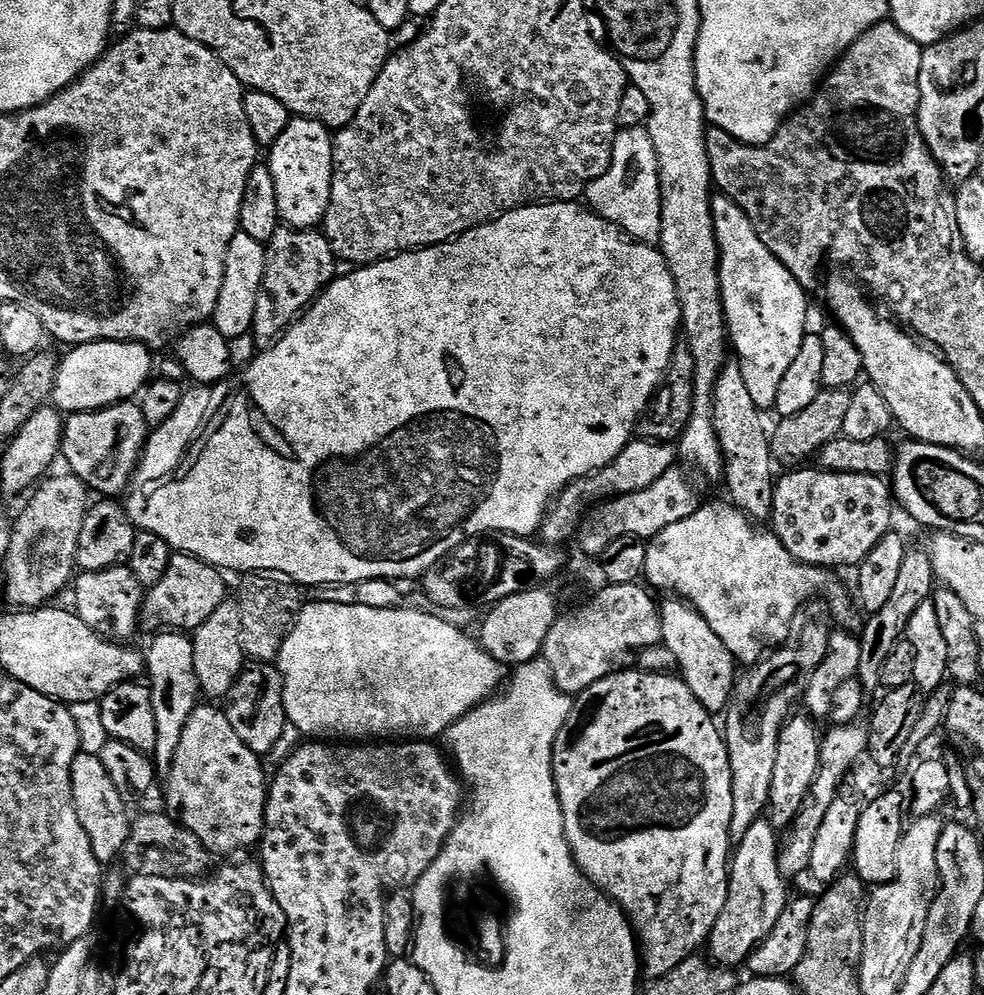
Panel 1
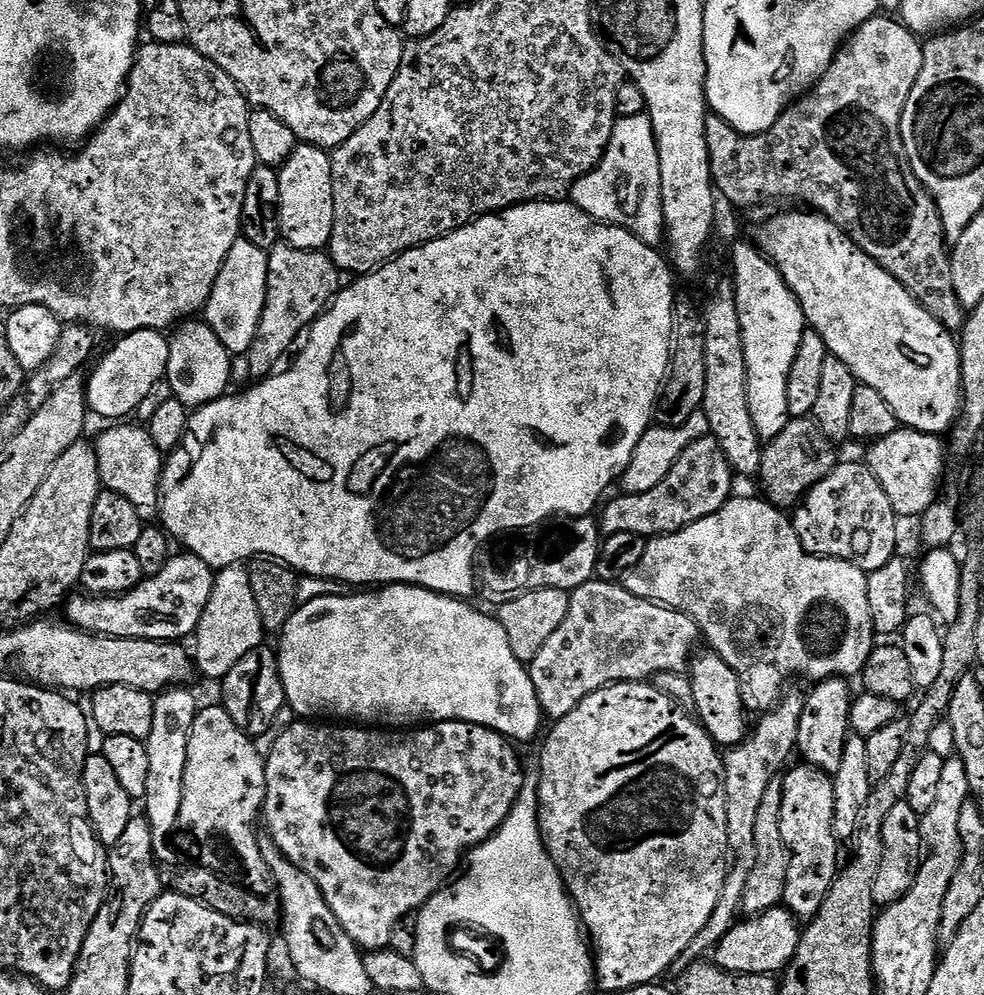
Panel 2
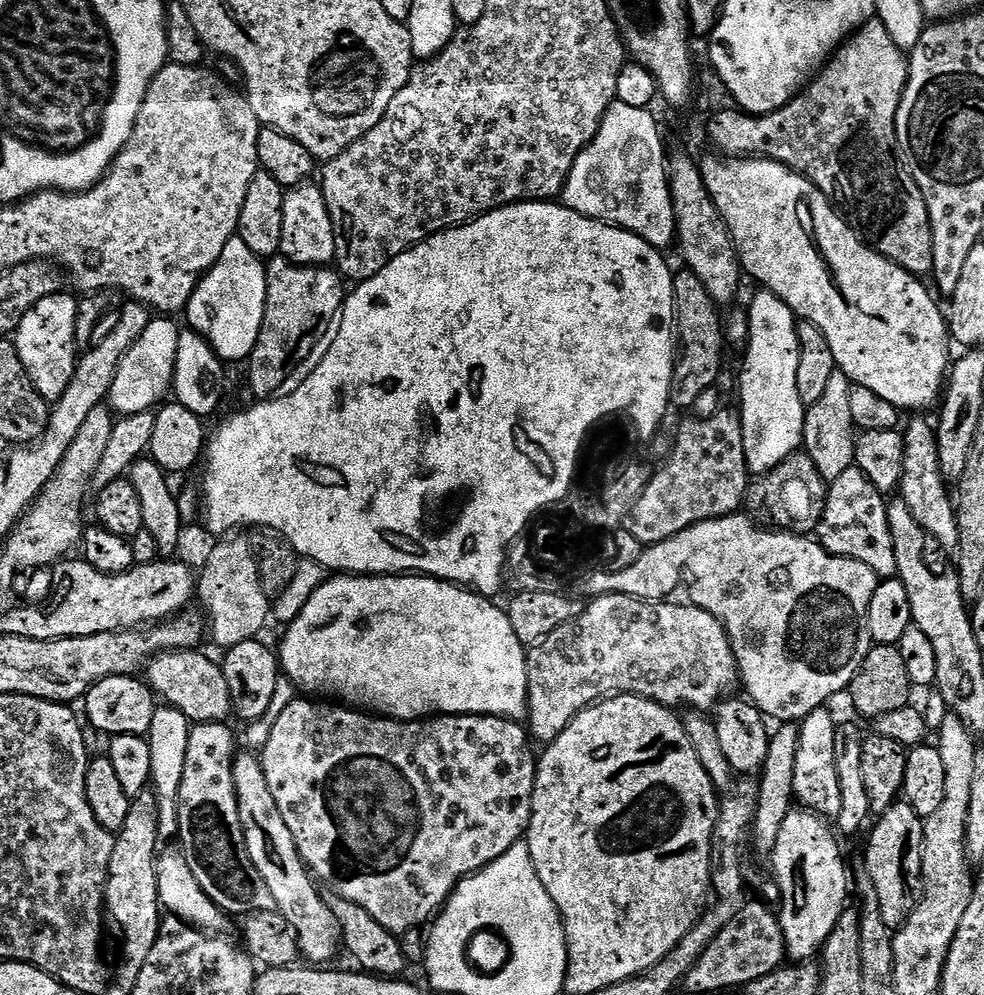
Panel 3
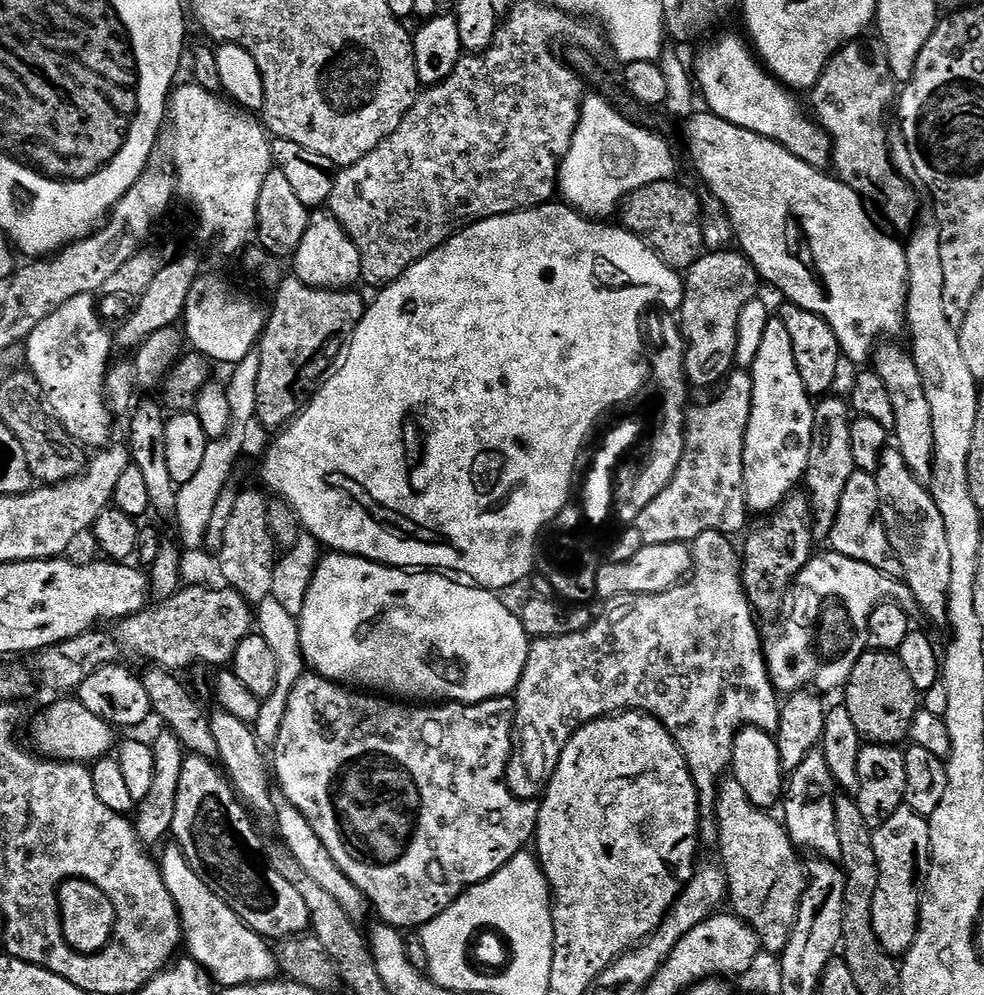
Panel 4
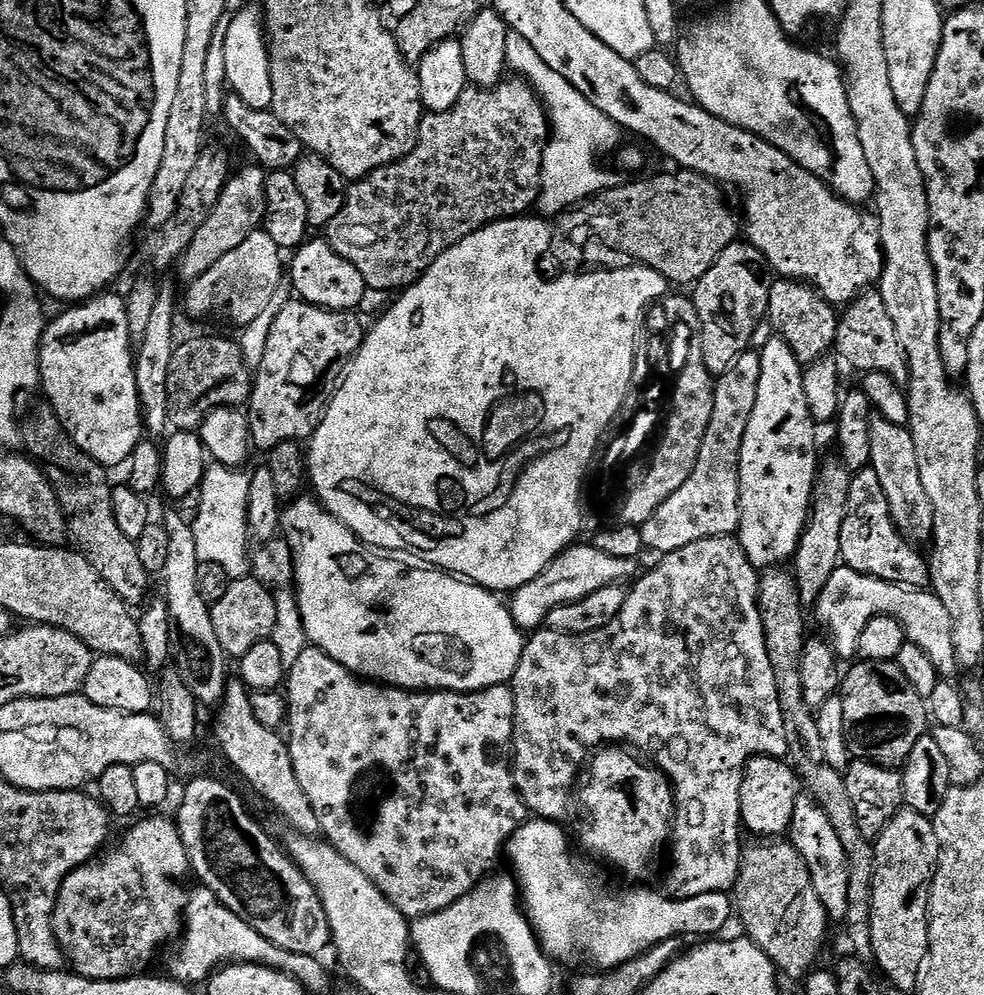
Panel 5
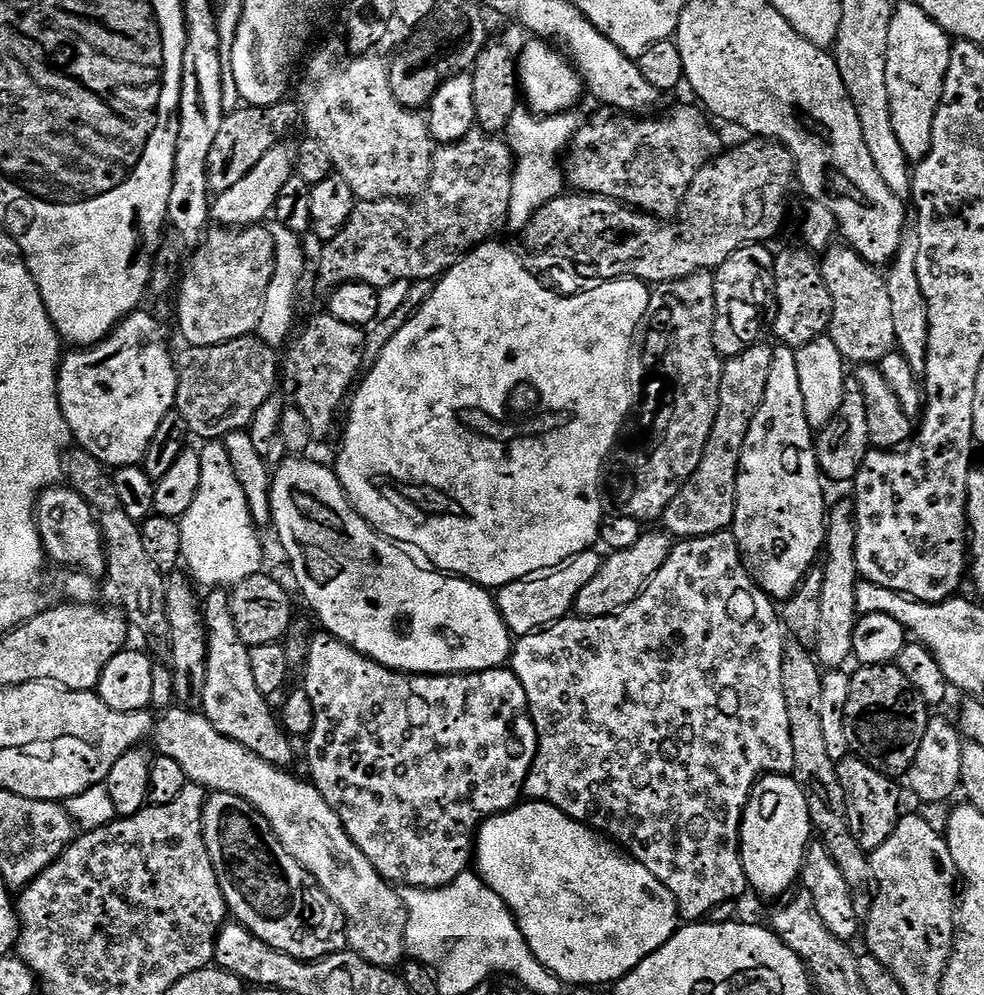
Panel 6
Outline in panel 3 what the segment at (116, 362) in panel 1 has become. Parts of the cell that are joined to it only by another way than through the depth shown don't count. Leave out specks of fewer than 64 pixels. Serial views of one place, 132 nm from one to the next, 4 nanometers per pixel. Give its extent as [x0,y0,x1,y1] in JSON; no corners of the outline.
[108,319,182,417]

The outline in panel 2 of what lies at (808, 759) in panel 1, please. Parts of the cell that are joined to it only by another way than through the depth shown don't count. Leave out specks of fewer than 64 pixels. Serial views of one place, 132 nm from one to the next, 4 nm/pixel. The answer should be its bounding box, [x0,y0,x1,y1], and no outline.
[782,763,838,922]

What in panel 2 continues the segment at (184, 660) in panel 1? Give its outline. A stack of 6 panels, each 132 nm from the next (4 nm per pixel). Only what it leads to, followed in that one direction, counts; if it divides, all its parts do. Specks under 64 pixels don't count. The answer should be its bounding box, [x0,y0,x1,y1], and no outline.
[142,686,198,864]

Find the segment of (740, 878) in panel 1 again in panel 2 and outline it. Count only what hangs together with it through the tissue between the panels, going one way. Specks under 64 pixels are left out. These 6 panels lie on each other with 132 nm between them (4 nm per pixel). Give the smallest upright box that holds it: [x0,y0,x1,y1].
[741,778,788,917]

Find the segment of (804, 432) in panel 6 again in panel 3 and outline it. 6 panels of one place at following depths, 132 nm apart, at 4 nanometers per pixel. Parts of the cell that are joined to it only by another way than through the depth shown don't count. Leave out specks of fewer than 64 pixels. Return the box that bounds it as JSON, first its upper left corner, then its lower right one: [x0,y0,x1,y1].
[738,290,806,477]

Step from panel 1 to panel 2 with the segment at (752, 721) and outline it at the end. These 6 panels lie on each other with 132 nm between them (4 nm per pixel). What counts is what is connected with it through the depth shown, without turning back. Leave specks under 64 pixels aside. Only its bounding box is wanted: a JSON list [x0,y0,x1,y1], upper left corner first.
[670,695,803,977]

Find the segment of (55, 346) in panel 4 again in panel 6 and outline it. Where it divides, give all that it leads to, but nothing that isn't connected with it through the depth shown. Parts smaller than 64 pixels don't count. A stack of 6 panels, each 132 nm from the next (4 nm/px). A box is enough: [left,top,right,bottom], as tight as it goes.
[58,310,179,470]

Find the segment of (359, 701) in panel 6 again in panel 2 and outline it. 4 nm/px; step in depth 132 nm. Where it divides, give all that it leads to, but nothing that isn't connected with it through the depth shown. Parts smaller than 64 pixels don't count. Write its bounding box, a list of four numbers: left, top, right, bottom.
[262,720,526,950]

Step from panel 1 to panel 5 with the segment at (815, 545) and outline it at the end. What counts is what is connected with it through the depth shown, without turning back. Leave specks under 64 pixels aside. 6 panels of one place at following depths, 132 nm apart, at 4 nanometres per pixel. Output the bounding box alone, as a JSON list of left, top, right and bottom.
[841,467,929,590]

